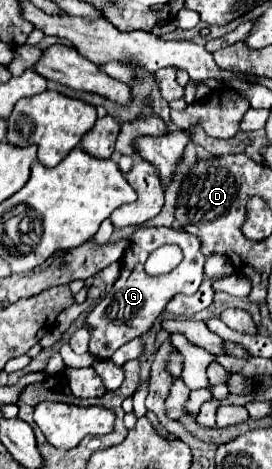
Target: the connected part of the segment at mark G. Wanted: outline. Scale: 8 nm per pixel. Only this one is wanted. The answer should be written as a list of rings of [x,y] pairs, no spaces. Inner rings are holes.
[[[153,226],[137,228],[129,248],[125,250],[125,254],[121,258],[121,272],[119,272],[117,282],[87,316],[87,324],[93,328],[89,352],[95,354],[97,358],[107,360],[119,346],[123,346],[125,342],[147,332],[175,294],[195,294],[199,290],[199,286],[205,278],[203,264],[205,264],[205,256],[201,252],[201,242],[197,236],[183,232],[183,230],[175,230],[175,228],[153,228]],[[163,244],[181,246],[183,262],[169,274],[149,276],[143,270],[143,264],[145,264],[147,256]]]

